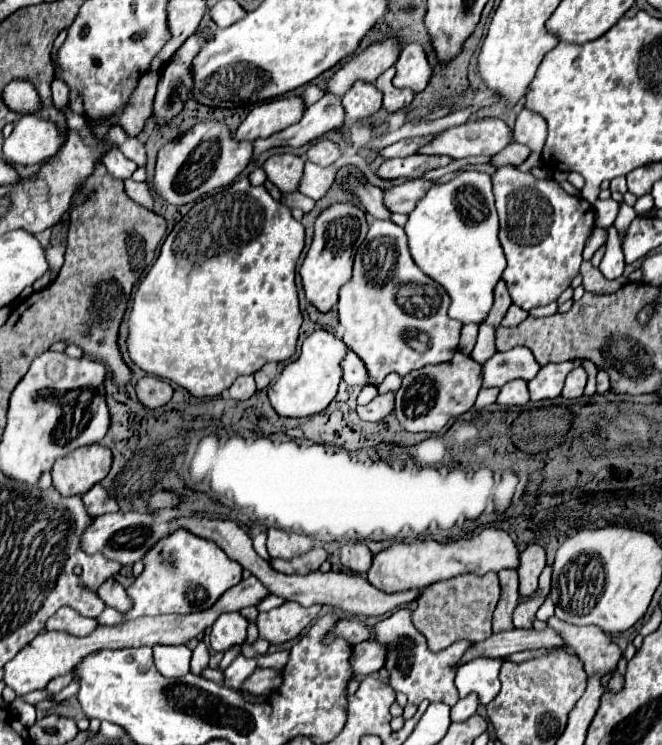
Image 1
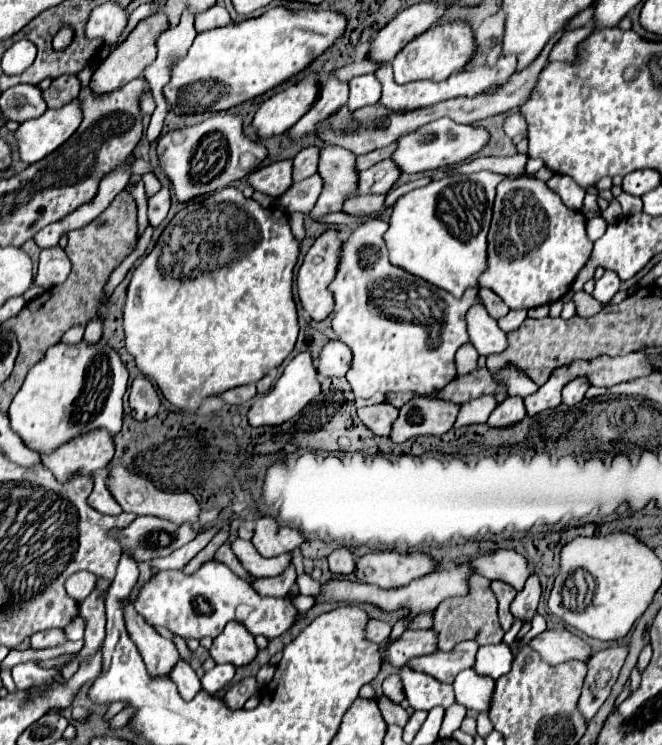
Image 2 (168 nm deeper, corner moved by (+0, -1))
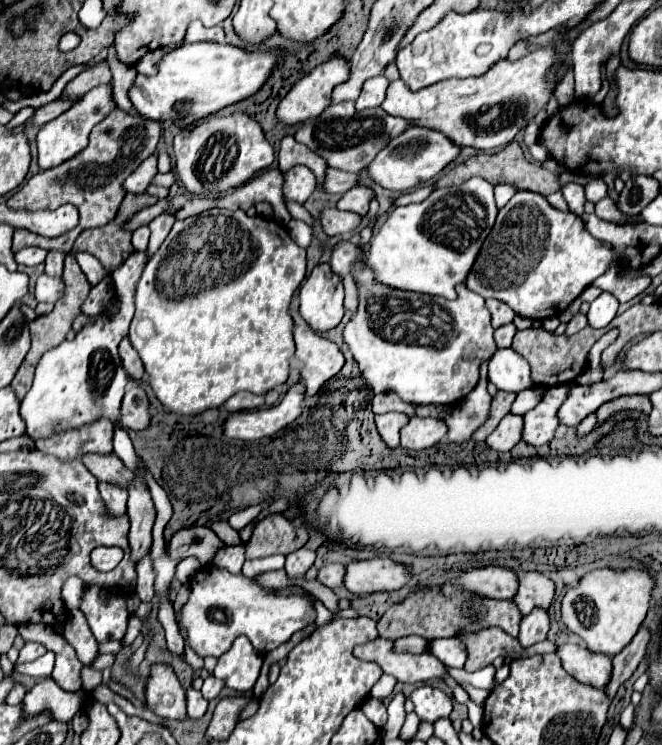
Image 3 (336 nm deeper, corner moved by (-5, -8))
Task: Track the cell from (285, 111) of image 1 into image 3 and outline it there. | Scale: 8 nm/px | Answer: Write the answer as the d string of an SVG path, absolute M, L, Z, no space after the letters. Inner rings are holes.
M335 55L333 59L329 59L327 63L321 63L317 65L309 75L305 75L303 79L299 79L291 91L283 97L283 101L279 103L279 109L277 109L277 117L281 119L281 123L285 125L293 125L293 123L303 123L311 117L317 117L321 115L321 111L325 107L331 105L331 93L333 93L333 87L339 85L339 83L345 83L349 79L349 61L343 57L343 55Z

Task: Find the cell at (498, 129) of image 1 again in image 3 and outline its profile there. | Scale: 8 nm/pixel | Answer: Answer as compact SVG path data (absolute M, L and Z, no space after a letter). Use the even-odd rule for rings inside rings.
M411 127L391 139L387 147L379 151L373 163L367 167L369 179L373 179L377 185L389 191L407 191L411 187L417 187L425 181L431 181L441 169L445 169L457 155L461 147L451 143L443 133L431 131L431 129L421 129L421 127Z

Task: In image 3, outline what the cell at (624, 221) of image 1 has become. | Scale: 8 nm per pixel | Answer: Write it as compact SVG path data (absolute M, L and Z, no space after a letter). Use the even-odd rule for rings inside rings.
M593 179L593 181L589 181L589 183L585 185L585 199L587 199L587 201L597 203L597 201L601 201L605 195L607 195L607 187L605 187L605 183L603 183L601 179Z

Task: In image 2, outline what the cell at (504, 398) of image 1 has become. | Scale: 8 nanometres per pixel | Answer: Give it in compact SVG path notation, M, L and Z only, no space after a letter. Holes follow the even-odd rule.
M508 396L502 404L496 406L496 410L490 414L488 424L490 426L510 426L520 422L526 416L524 400L518 396Z

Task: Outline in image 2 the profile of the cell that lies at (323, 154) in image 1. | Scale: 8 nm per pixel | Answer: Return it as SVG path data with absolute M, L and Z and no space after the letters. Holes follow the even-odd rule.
M308 146L300 150L294 158L294 182L304 180L318 172L318 152L320 146Z

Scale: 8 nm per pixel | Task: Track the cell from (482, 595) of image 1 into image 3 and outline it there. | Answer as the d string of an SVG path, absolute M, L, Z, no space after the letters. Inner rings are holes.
M497 627L479 631L479 633L473 633L473 635L461 633L459 637L465 639L465 643L467 643L469 659L465 663L465 671L469 671L469 673L491 665L493 659L497 659L497 657L519 659L521 655L555 653L557 651L557 645L553 645L551 641L543 641L543 643L537 643L535 647L531 647L531 649L523 649L517 639L513 639L511 635L503 633Z

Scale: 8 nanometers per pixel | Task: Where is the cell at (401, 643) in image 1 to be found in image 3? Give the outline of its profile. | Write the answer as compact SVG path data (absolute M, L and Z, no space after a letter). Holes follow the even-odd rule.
M431 685L417 687L411 693L411 699L415 703L415 713L421 717L421 721L429 721L429 723L435 723L441 717L449 717L453 707L451 697Z

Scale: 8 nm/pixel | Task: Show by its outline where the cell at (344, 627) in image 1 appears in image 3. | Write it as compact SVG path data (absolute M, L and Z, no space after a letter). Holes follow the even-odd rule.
M415 635L395 641L397 651L407 651L407 653L415 653L415 655L427 653L427 647L429 647L429 641L423 639L423 637L415 637Z

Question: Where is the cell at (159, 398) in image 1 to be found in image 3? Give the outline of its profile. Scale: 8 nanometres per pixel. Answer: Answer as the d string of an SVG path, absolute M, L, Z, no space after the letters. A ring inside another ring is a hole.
M129 385L125 391L125 397L121 401L121 415L119 415L119 427L125 431L131 429L145 429L149 425L149 401L141 385Z

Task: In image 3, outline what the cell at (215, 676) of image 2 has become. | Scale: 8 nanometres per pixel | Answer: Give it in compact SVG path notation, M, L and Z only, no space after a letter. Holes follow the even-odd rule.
M209 675L209 677L203 681L201 693L203 693L203 697L205 697L207 701L211 701L211 699L215 699L215 697L219 695L221 689L223 689L223 681L217 679L217 677L213 677L213 675Z

